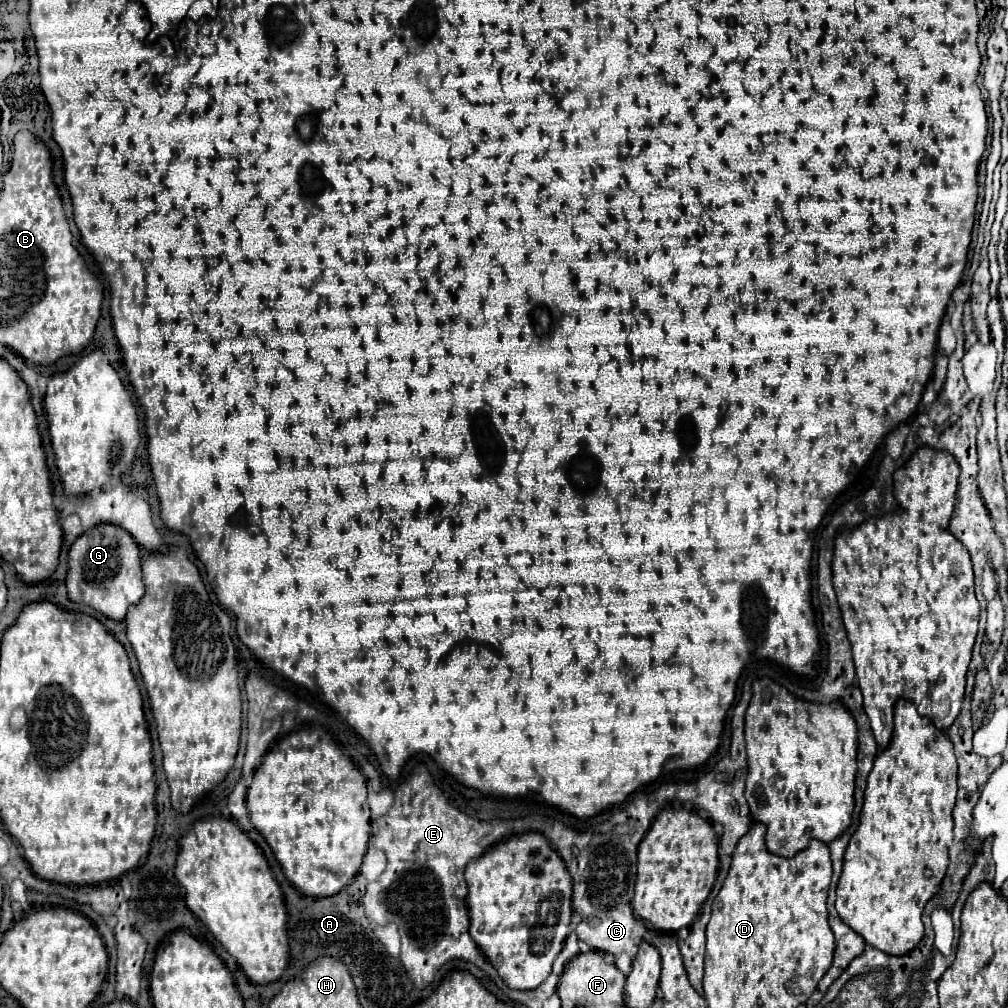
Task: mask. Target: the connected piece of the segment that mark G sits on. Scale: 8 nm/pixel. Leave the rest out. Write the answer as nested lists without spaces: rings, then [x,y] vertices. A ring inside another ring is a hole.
[[[108,524],[94,526],[82,534],[68,552],[66,586],[70,600],[88,604],[112,620],[122,620],[128,606],[144,596],[140,558],[142,552],[126,530]]]

